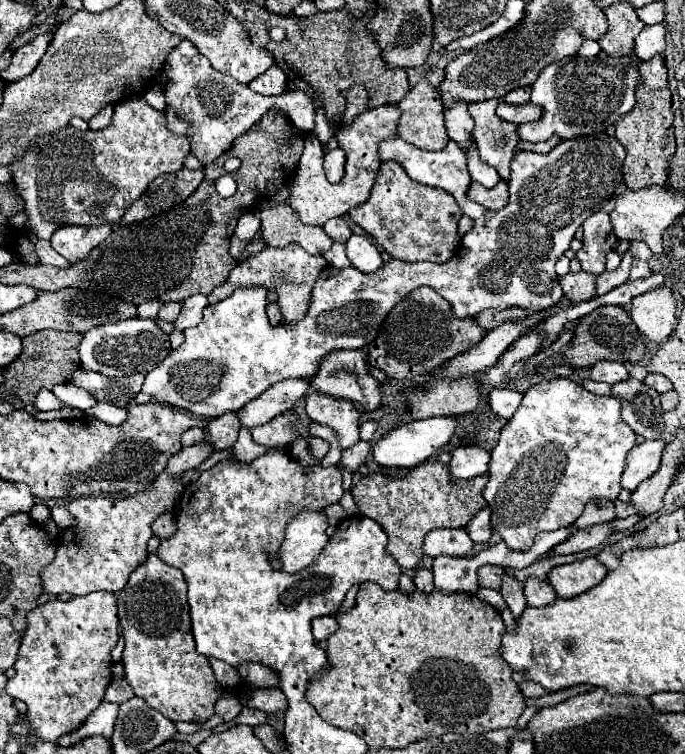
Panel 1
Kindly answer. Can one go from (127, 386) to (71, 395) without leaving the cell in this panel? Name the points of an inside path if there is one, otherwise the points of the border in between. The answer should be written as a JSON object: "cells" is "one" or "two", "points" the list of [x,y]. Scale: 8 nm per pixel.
{"cells":"two","points":[[71,382],[71,384],[76,385],[76,387],[87,389],[99,402]]}

